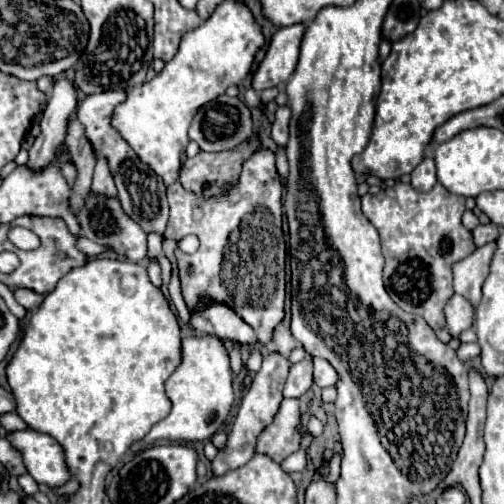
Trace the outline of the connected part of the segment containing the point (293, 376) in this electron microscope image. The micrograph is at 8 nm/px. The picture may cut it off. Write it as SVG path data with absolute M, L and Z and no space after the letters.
M305 358L291 366L283 396L285 398L301 398L311 386L313 386L313 364L311 364L311 358Z

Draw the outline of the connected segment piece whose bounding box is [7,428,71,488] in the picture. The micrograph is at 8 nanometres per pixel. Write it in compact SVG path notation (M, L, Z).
M21 430L11 432L7 436L11 444L23 452L23 462L29 470L29 474L49 488L63 486L67 480L71 480L65 452L61 444L51 438L49 434L41 434L37 430Z

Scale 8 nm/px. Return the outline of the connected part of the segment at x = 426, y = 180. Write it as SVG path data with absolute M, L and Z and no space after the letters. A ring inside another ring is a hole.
M425 158L413 172L411 172L411 186L425 192L431 190L437 182L437 174L435 174L435 162L431 158Z

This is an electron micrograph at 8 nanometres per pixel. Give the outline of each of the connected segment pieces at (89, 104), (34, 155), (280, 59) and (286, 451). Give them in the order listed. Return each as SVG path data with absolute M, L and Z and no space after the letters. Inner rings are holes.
M107 90L107 92L101 92L101 94L91 94L91 96L87 96L79 104L77 118L85 126L85 134L91 140L91 144L95 148L95 154L97 156L105 156L109 160L109 168L111 168L111 174L115 178L115 184L117 184L117 190L119 190L119 200L121 200L123 210L137 224L141 224L141 228L147 234L149 232L163 234L167 226L167 218L169 218L169 204L167 204L167 194L165 194L163 178L157 176L147 164L143 164L137 158L137 154L133 152L133 148L111 126L113 110L125 98L127 98L127 92L125 90Z
M67 78L55 80L53 94L43 110L41 134L35 138L35 144L29 150L29 162L27 162L29 168L41 170L55 158L55 150L65 140L67 124L77 108L77 102L79 100L75 84Z
M293 24L293 26L281 28L271 38L269 50L253 76L255 90L283 86L289 80L289 76L297 66L303 32L305 32L305 24Z
M283 400L273 422L265 426L265 430L257 436L255 452L267 454L271 460L281 464L289 454L299 450L301 444L299 424L301 424L299 400Z

